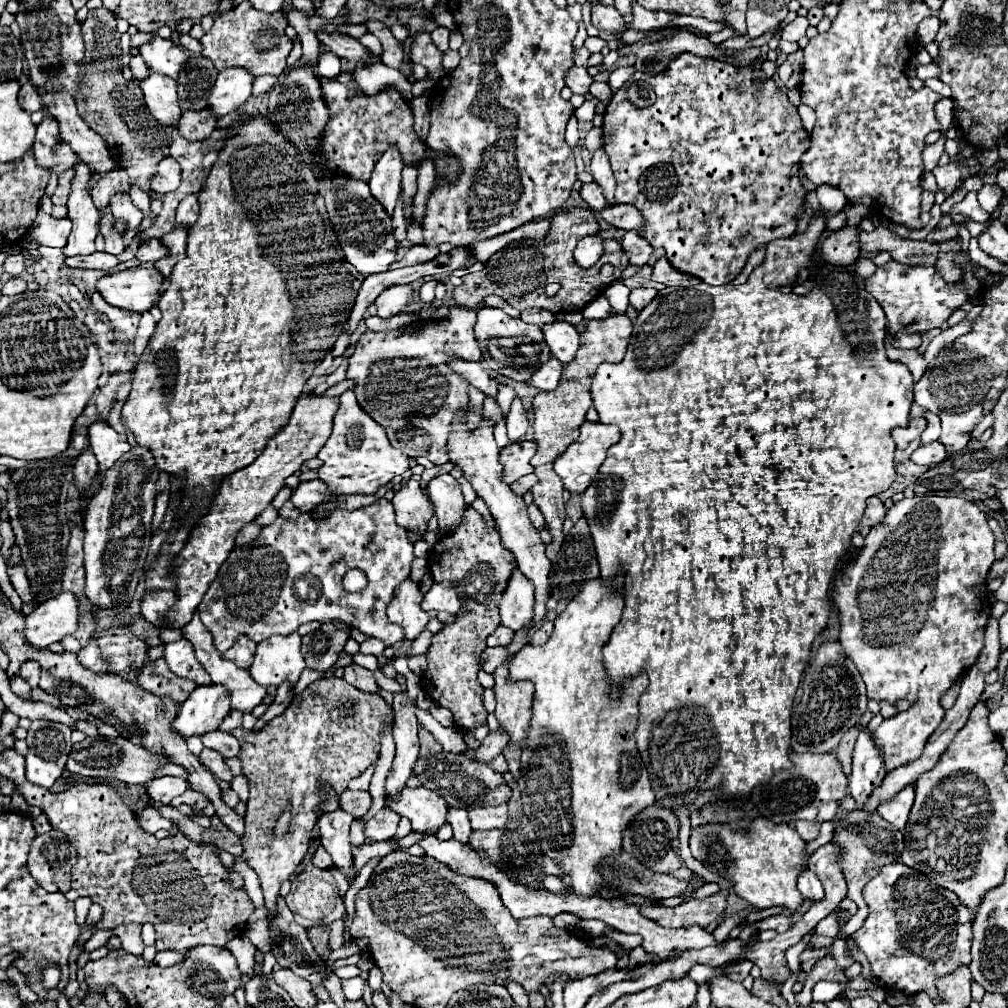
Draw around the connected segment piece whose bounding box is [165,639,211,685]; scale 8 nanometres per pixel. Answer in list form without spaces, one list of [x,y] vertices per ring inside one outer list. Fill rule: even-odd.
[[[187,639],[167,643],[165,645],[165,661],[169,663],[169,669],[179,677],[191,679],[197,685],[211,683],[209,673],[203,669],[203,665],[199,665],[195,651],[193,651],[193,645]]]

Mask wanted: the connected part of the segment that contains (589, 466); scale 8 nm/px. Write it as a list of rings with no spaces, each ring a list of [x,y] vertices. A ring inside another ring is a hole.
[[[585,421],[581,425],[581,435],[577,441],[573,441],[557,459],[555,459],[555,471],[561,475],[563,479],[563,487],[571,493],[571,495],[583,495],[585,489],[591,485],[591,481],[595,479],[601,463],[605,461],[607,449],[611,445],[615,445],[621,437],[619,429],[615,425],[603,425],[603,423],[591,423]]]

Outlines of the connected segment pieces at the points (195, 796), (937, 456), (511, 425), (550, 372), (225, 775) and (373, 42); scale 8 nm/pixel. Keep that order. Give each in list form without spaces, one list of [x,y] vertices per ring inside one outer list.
[[[187,789],[183,795],[175,797],[175,799],[171,801],[171,805],[173,805],[173,807],[189,805],[189,807],[195,807],[197,811],[203,811],[203,809],[209,805],[209,801],[207,801],[207,797],[203,797],[201,793],[197,793],[197,791],[193,791],[193,789]]]
[[[933,441],[927,445],[919,445],[919,449],[915,449],[909,459],[917,465],[933,465],[933,463],[943,461],[945,455],[947,455],[945,447],[939,441]]]
[[[515,397],[513,405],[511,405],[511,411],[509,411],[509,415],[507,415],[507,431],[509,431],[509,439],[511,439],[511,441],[519,441],[519,439],[525,435],[527,425],[529,425],[527,411],[525,411],[521,399]]]
[[[551,357],[547,363],[543,363],[531,377],[533,387],[537,387],[539,391],[551,391],[555,389],[559,377],[561,377],[561,361],[557,361],[555,357]]]
[[[203,749],[201,755],[199,755],[199,761],[203,761],[203,765],[205,765],[213,775],[217,775],[221,781],[231,781],[231,779],[233,779],[229,767],[225,765],[225,759],[223,759],[219,753],[215,753],[215,751],[211,751],[211,749]]]
[[[368,32],[359,40],[363,46],[365,46],[368,50],[373,51],[375,55],[381,55],[383,52],[380,41],[373,34]]]

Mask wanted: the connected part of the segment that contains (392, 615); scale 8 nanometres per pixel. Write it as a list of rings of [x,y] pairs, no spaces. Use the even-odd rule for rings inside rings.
[[[405,579],[397,585],[393,599],[387,605],[389,621],[401,625],[407,639],[415,639],[431,619],[431,615],[421,609],[421,599],[423,593],[419,591],[419,585],[411,579]]]

